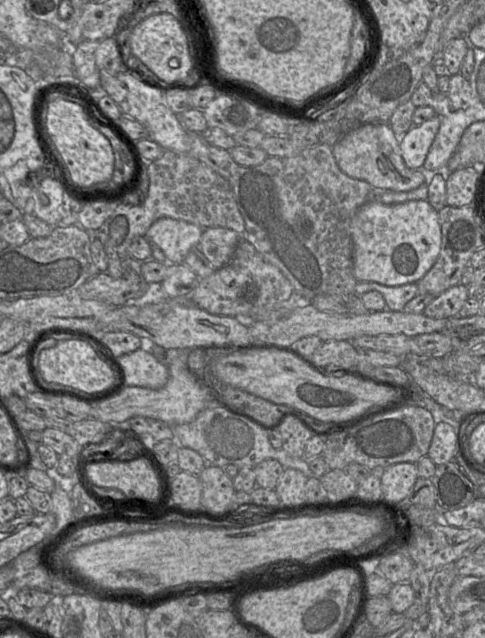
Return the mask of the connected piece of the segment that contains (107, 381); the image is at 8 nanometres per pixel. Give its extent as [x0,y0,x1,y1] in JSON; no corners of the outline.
[36,340,120,392]

